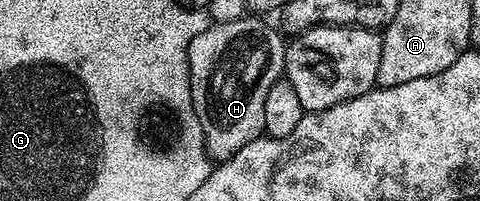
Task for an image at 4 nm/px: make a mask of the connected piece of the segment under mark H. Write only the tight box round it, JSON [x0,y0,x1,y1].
[188,17,286,160]

